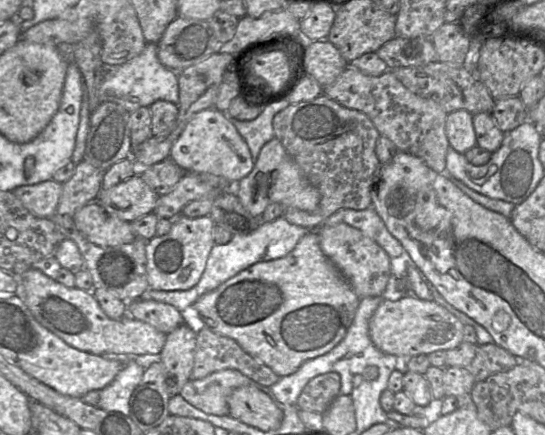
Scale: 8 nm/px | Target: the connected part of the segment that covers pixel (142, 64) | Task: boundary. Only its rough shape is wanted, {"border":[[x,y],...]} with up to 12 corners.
{"border":[[157,44],[102,67],[99,100],[128,112],[158,100],[178,107],[178,73]]}

